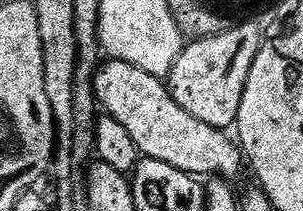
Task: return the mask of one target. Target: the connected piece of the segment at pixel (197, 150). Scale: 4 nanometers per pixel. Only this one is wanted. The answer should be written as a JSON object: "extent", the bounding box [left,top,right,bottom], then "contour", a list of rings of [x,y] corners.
{"extent":[93,60,243,180],"contour":[[[116,60],[98,65],[97,74],[93,77],[93,94],[98,107],[115,120],[119,120],[119,124],[123,124],[127,132],[131,132],[131,138],[135,140],[138,151],[144,157],[163,160],[165,164],[171,164],[173,168],[179,168],[194,176],[220,176],[226,180],[234,180],[233,178],[240,176],[241,162],[243,166],[243,151],[240,145],[232,137],[229,139],[225,130],[215,128],[211,124],[203,124],[203,120],[195,120],[191,112],[179,108],[168,85],[162,79],[143,72],[143,68]]]}

